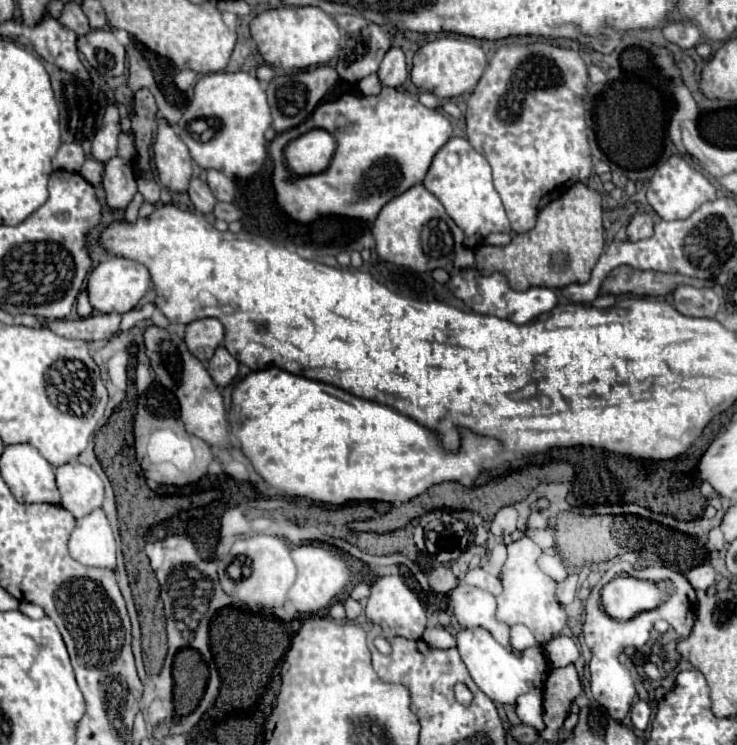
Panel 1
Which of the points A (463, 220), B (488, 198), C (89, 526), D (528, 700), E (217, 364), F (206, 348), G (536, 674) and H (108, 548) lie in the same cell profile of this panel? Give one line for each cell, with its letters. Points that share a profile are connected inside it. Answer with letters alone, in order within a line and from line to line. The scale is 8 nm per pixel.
A B
C H
D
E
F
G

